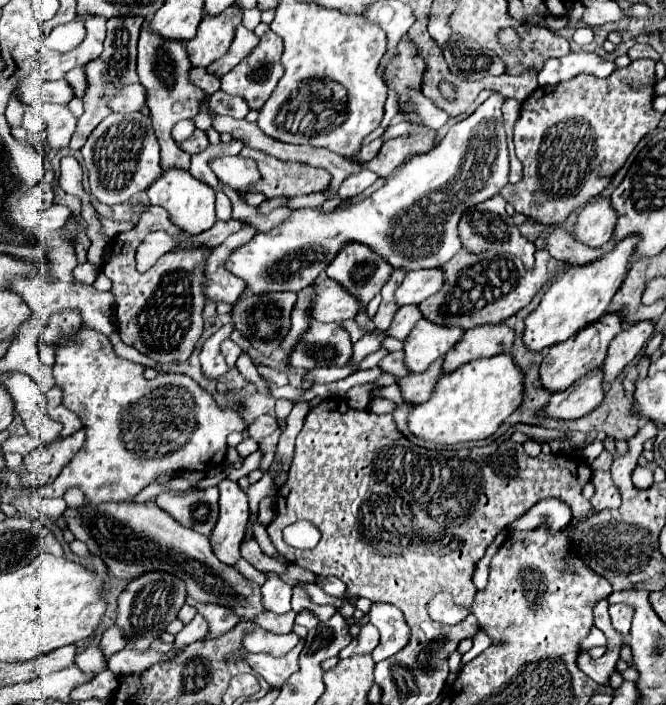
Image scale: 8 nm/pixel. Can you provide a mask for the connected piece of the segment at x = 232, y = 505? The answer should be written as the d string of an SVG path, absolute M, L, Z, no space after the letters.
M223 480L219 484L219 520L209 536L215 556L225 564L235 564L239 560L239 544L245 536L249 522L247 494L233 480Z

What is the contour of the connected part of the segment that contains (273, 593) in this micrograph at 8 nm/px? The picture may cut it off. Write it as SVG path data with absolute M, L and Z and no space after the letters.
M265 573L266 582L261 588L261 601L265 609L277 614L291 610L293 587L282 581L276 573Z

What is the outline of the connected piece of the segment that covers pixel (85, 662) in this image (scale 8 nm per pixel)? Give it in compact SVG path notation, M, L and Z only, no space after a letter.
M89 646L77 656L77 666L79 666L79 670L87 670L91 674L97 674L97 672L101 672L105 668L103 658L105 656L101 654L99 646Z

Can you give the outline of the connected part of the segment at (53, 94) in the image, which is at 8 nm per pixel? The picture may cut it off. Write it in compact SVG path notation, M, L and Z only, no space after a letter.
M55 80L45 84L45 100L47 102L57 102L57 104L67 104L73 98L73 90L65 80Z

